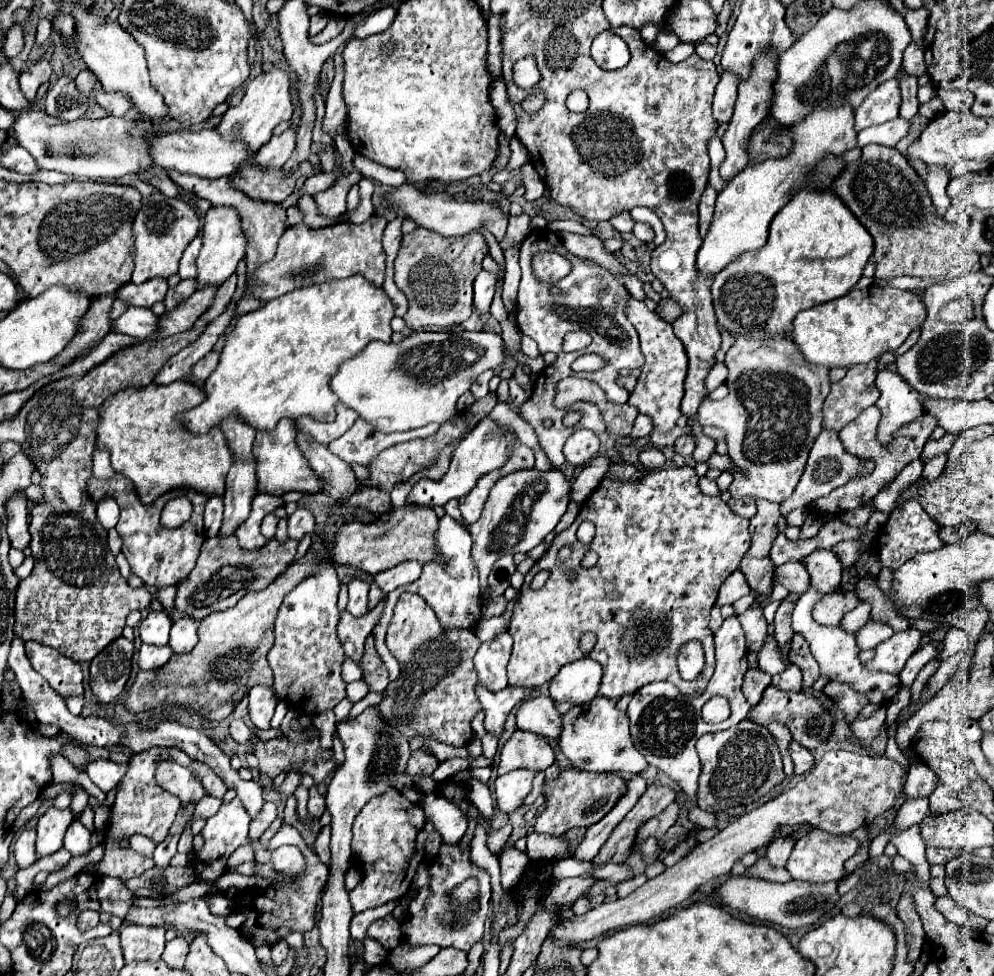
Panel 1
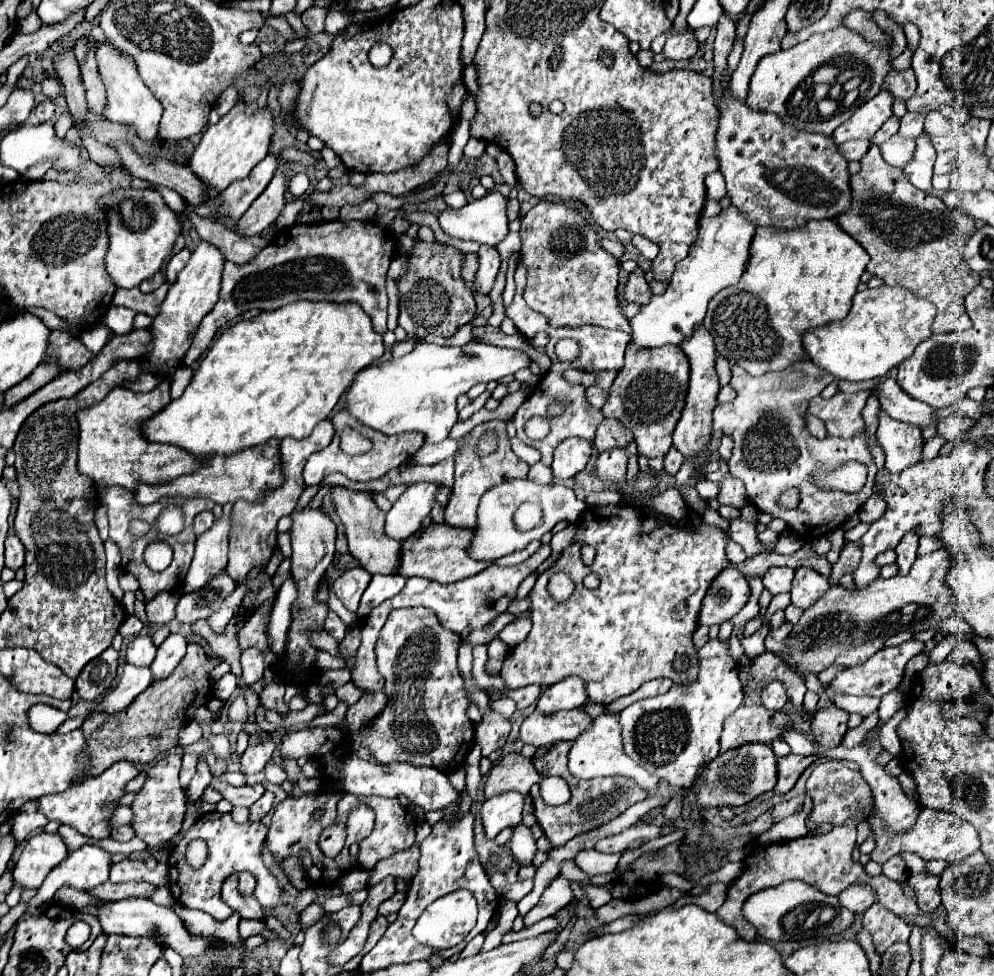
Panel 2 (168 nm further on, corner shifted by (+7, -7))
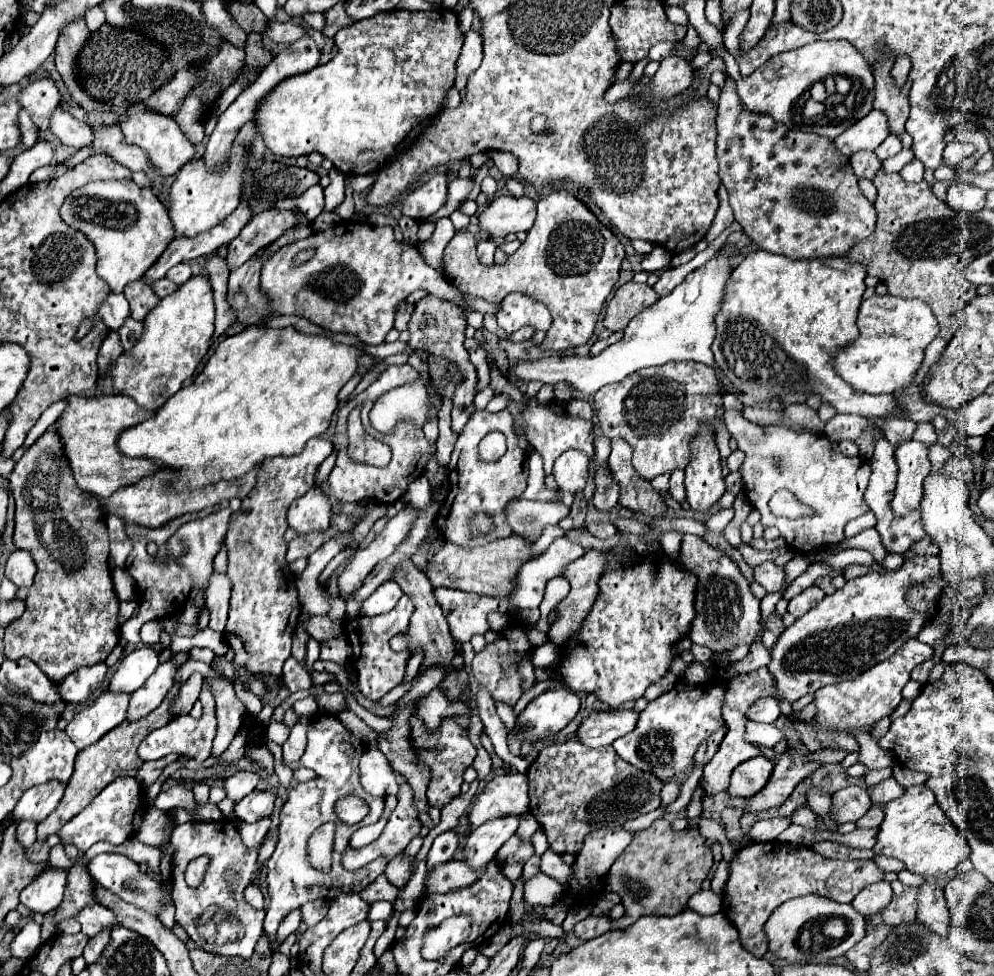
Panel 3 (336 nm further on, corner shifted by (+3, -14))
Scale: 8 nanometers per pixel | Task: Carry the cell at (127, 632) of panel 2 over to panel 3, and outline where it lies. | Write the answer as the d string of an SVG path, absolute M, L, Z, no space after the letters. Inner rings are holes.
M154 620L154 622L148 622L146 626L142 626L140 636L142 636L142 642L144 642L144 644L156 646L156 644L160 644L160 634L162 634L162 632L164 632L162 624Z

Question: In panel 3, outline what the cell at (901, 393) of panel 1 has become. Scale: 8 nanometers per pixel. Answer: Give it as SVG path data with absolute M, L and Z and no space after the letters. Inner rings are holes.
M910 440L896 446L894 458L898 464L898 484L890 508L894 516L902 518L914 512L922 498L922 480L930 472L928 448L922 442Z

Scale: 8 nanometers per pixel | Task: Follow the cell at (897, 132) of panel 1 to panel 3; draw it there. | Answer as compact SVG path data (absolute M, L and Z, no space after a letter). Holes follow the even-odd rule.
M912 160L910 164L906 164L906 166L902 168L900 176L902 176L906 182L922 182L922 178L924 178L924 166L922 166L922 162Z

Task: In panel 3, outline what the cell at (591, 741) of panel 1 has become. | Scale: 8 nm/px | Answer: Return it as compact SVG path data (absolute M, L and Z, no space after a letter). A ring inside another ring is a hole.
M666 782L664 786L662 786L662 804L666 806L666 804L672 804L678 796L680 796L680 784L678 782Z

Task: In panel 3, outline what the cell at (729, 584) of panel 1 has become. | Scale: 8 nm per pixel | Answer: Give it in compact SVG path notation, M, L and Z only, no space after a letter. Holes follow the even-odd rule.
M686 534L676 564L688 572L694 572L698 578L694 596L696 616L688 632L688 638L694 644L706 646L714 654L720 654L732 650L734 646L750 646L760 638L760 600L752 596L746 578L726 554L712 548L702 538Z

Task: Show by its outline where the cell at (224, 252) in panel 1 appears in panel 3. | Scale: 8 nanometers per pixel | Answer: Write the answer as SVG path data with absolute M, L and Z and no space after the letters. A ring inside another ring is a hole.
M194 276L188 282L180 286L178 292L166 296L160 300L160 304L150 310L150 314L144 318L144 332L138 338L138 342L130 348L124 350L122 356L116 358L116 362L110 366L110 370L98 378L96 386L102 394L126 394L130 396L140 408L144 410L158 410L172 394L176 394L182 388L182 382L190 378L196 372L196 366L204 358L204 354L210 348L210 340L214 334L214 298L212 298L212 286L206 276Z

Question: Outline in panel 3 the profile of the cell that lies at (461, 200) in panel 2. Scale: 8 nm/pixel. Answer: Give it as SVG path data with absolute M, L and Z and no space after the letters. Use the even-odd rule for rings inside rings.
M446 172L432 174L422 186L414 188L410 194L404 196L402 214L414 218L416 222L430 218L446 202L446 190L448 190L448 174Z

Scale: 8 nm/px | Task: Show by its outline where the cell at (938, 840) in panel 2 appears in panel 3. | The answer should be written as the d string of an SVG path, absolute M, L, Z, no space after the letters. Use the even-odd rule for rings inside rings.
M910 786L904 794L884 806L884 822L880 824L880 832L876 836L874 854L894 856L896 860L906 864L906 870L912 874L924 876L924 884L918 886L918 910L916 918L928 930L936 932L942 940L946 940L950 928L950 916L944 900L944 884L956 876L956 866L962 858L970 854L970 848L958 828L942 814L936 804L934 794L926 786Z

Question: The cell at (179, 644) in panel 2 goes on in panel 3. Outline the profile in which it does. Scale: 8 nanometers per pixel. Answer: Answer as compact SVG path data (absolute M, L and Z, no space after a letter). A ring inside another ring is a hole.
M172 660L160 664L158 670L146 680L146 686L142 686L142 690L138 690L138 694L132 694L128 712L126 712L128 722L140 720L146 714L150 714L154 708L160 706L166 692L174 686L174 680L172 680L174 672L176 672L176 666Z

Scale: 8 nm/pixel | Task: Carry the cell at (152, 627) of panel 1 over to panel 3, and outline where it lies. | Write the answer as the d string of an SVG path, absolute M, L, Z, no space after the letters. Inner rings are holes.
M152 646L134 648L116 664L106 690L132 694L134 690L144 686L144 682L148 680L148 676L154 674L156 668L158 668L158 652Z

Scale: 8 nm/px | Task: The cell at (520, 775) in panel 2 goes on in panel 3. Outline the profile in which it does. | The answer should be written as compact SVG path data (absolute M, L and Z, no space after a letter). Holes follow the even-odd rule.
M504 774L492 778L468 808L470 830L476 830L488 820L518 816L528 812L528 782L526 774Z

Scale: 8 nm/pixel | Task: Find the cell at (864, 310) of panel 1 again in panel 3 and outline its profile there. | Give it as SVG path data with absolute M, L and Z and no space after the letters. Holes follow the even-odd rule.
M874 294L860 306L858 340L834 358L834 368L856 390L868 394L898 394L912 384L924 360L924 350L936 336L938 322L926 302Z

